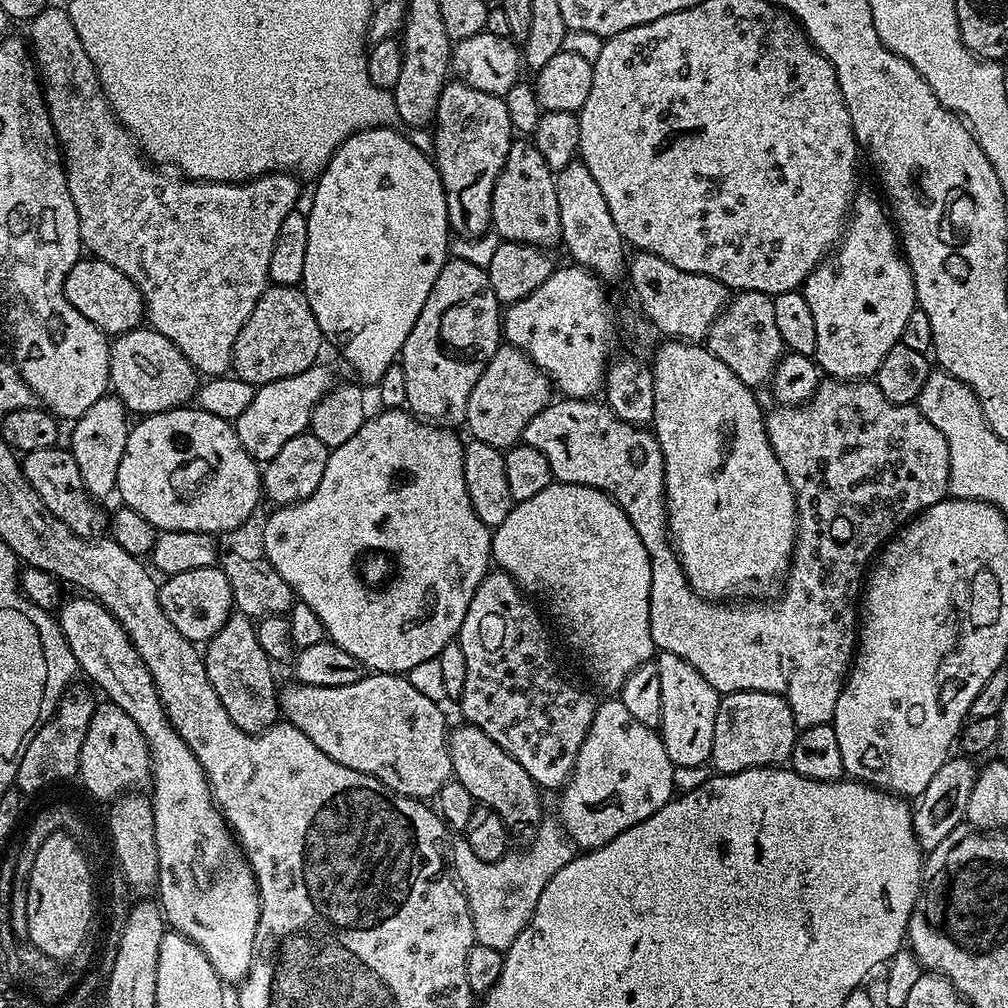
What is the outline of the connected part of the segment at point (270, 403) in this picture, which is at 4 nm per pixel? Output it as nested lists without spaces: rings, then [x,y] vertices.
[[[324,362],[312,364],[302,374],[294,374],[290,378],[278,378],[278,382],[259,385],[254,394],[254,402],[238,414],[234,427],[238,434],[238,442],[253,456],[257,462],[267,462],[298,434],[309,431],[314,406],[334,386],[332,372]]]

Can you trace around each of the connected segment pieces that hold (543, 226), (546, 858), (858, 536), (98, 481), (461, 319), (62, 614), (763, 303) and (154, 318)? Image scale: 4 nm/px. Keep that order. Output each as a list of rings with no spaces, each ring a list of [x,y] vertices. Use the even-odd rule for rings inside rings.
[[[516,138],[509,146],[505,165],[494,182],[491,227],[501,240],[517,240],[545,250],[561,243],[556,177],[531,139]]]
[[[554,818],[547,820],[545,819],[539,825],[538,831],[535,833],[535,835],[537,834],[536,841],[525,852],[510,850],[505,856],[498,858],[498,862],[482,862],[482,858],[478,858],[478,854],[474,854],[474,850],[470,850],[467,840],[463,838],[456,838],[456,841],[453,842],[452,852],[450,848],[450,864],[454,869],[455,879],[464,889],[464,896],[468,899],[470,918],[474,922],[476,943],[507,950],[514,942],[514,938],[518,938],[518,934],[522,934],[522,930],[530,922],[530,918],[538,906],[538,898],[542,898],[542,890],[546,890],[546,882],[550,882],[550,878],[554,878],[554,874],[558,874],[558,870],[562,870],[562,866],[566,866],[577,856],[577,846],[565,832],[563,824]]]
[[[828,378],[821,383],[815,394],[804,404],[776,406],[773,409],[773,412],[769,411],[766,416],[768,437],[770,438],[770,446],[778,458],[778,462],[782,462],[782,470],[796,495],[796,544],[792,547],[792,563],[788,566],[786,579],[783,581],[782,591],[779,593],[780,600],[736,602],[733,603],[736,604],[733,608],[728,602],[704,599],[688,585],[688,576],[682,570],[680,561],[676,559],[676,553],[668,535],[668,506],[664,503],[664,459],[660,444],[651,431],[635,424],[622,422],[622,418],[618,418],[610,411],[607,403],[601,402],[599,399],[556,398],[538,414],[534,414],[534,418],[530,418],[522,440],[523,443],[534,446],[534,450],[538,450],[546,457],[546,462],[550,462],[553,481],[561,484],[581,484],[591,488],[600,488],[624,511],[626,518],[630,518],[630,526],[634,526],[634,530],[638,530],[638,538],[642,538],[642,546],[646,546],[646,554],[650,554],[650,634],[653,645],[660,652],[678,654],[678,658],[686,658],[686,662],[690,662],[690,666],[694,666],[694,670],[698,670],[698,674],[702,674],[702,678],[706,678],[706,682],[710,682],[710,686],[714,686],[714,690],[718,693],[758,690],[759,692],[778,694],[790,706],[797,729],[801,729],[831,724],[834,718],[834,706],[838,702],[841,690],[844,689],[845,679],[854,660],[854,649],[858,643],[858,601],[862,596],[866,569],[873,557],[881,551],[885,541],[897,529],[907,524],[912,517],[920,515],[921,512],[925,512],[927,508],[934,506],[938,501],[948,496],[950,454],[946,438],[938,430],[938,426],[929,422],[920,413],[919,407],[915,403],[895,404],[890,402],[886,398],[886,394],[882,394],[882,390],[874,382]]]
[[[114,394],[98,398],[98,402],[94,402],[94,406],[90,406],[90,410],[71,425],[72,457],[74,462],[78,462],[78,474],[82,474],[85,490],[97,502],[104,502],[108,495],[116,492],[118,465],[122,463],[122,454],[126,454],[129,427],[130,413]]]
[[[449,258],[434,278],[430,298],[398,357],[406,374],[407,407],[412,415],[441,428],[463,425],[470,390],[501,346],[502,305],[490,287],[487,271],[474,262]]]
[[[76,594],[73,600],[65,599],[58,609],[58,623],[62,634],[66,638],[66,642],[70,646],[70,650],[76,659],[76,667],[81,673],[84,672],[105,692],[107,699],[111,703],[117,704],[122,710],[126,710],[126,714],[130,714],[130,718],[134,718],[134,723],[138,725],[138,730],[142,730],[142,738],[146,738],[148,749],[152,755],[152,775],[150,777],[150,799],[152,809],[154,810],[154,834],[156,835],[156,845],[158,846],[158,903],[164,913],[164,919],[175,931],[183,933],[184,936],[190,938],[200,947],[202,952],[206,954],[206,958],[210,958],[210,966],[214,966],[214,970],[219,974],[220,979],[229,985],[236,986],[247,976],[248,970],[252,965],[252,951],[256,949],[256,931],[258,930],[258,918],[260,917],[260,891],[256,885],[256,875],[252,872],[252,867],[238,843],[237,837],[231,828],[228,827],[227,821],[221,815],[220,809],[216,807],[212,799],[212,791],[208,786],[208,775],[202,770],[202,766],[188,746],[186,746],[180,735],[174,730],[170,722],[166,710],[162,706],[162,702],[158,698],[158,690],[154,686],[154,678],[150,674],[150,670],[146,670],[146,662],[142,662],[142,658],[138,654],[138,650],[134,646],[134,642],[130,642],[130,638],[126,634],[126,630],[122,630],[122,626],[118,622],[118,618],[114,618],[114,614],[110,614],[110,610],[106,610],[99,600],[87,595]]]
[[[737,291],[710,326],[706,347],[726,366],[730,366],[732,373],[748,388],[756,390],[759,384],[767,385],[777,362],[786,351],[774,319],[772,297],[764,292]]]
[[[49,6],[37,14],[27,25],[30,41],[30,51],[36,61],[38,79],[44,89],[44,101],[50,114],[50,122],[56,131],[56,141],[60,144],[60,155],[64,157],[64,173],[66,182],[70,186],[70,198],[74,198],[74,210],[78,210],[78,230],[80,231],[80,243],[88,248],[97,260],[110,262],[126,278],[130,278],[135,284],[140,285],[140,293],[144,296],[146,320],[150,327],[158,334],[170,338],[182,354],[196,367],[196,371],[205,377],[225,375],[231,369],[232,355],[234,354],[234,338],[238,338],[238,330],[250,318],[250,314],[258,306],[258,298],[262,298],[264,289],[269,287],[268,271],[270,270],[270,253],[274,250],[274,238],[278,238],[278,229],[286,214],[297,211],[300,200],[301,181],[295,175],[287,172],[268,172],[264,176],[255,176],[252,180],[246,180],[238,184],[210,184],[206,180],[189,180],[180,174],[173,174],[163,167],[149,161],[144,155],[137,139],[121,124],[112,109],[112,103],[104,92],[104,86],[100,83],[100,76],[96,73],[94,62],[90,62],[90,54],[82,46],[82,38],[78,38],[78,30],[74,30],[74,22],[68,16],[67,7]]]

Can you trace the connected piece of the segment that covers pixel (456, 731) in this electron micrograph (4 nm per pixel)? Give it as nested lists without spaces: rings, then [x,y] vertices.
[[[467,722],[461,723],[461,728],[453,727],[448,733],[448,749],[450,750],[450,762],[452,763],[452,776],[466,790],[470,790],[472,797],[476,799],[477,805],[494,810],[502,818],[502,822],[513,833],[524,832],[527,828],[535,829],[541,823],[540,816],[540,795],[541,789],[494,742],[494,738],[486,738],[482,730],[478,730],[474,725]]]

